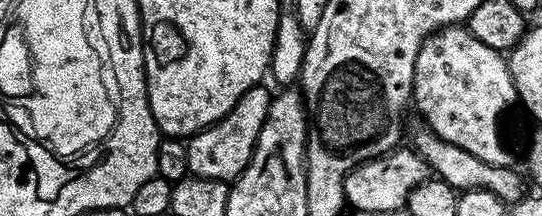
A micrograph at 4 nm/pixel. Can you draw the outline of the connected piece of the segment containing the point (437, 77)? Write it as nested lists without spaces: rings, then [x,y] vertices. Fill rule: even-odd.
[[[464,24],[447,25],[429,34],[415,59],[412,104],[417,104],[428,132],[463,147],[483,163],[512,166],[517,157],[513,112],[519,102],[509,62],[499,50],[480,42]]]

